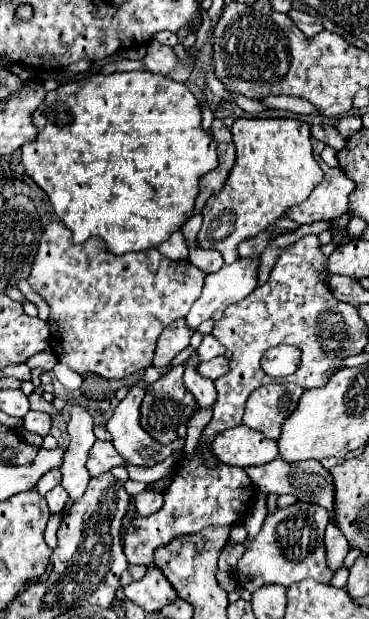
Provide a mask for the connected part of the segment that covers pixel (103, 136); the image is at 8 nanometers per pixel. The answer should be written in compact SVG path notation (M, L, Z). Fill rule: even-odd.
M150 71L92 75L84 81L62 83L58 89L46 93L40 107L32 113L32 121L38 129L38 137L34 143L22 145L22 163L24 163L26 173L36 181L38 187L42 187L46 191L56 215L74 233L72 239L76 243L84 243L90 237L100 237L106 241L108 251L112 251L114 255L124 255L128 251L144 251L148 247L156 247L162 241L166 241L176 229L180 229L186 223L186 219L190 217L188 213L192 213L194 199L198 195L198 179L218 165L216 141L202 129L202 111L200 111L196 97L190 93L190 89L184 83L178 83L170 77L162 77L162 75L156 75Z

